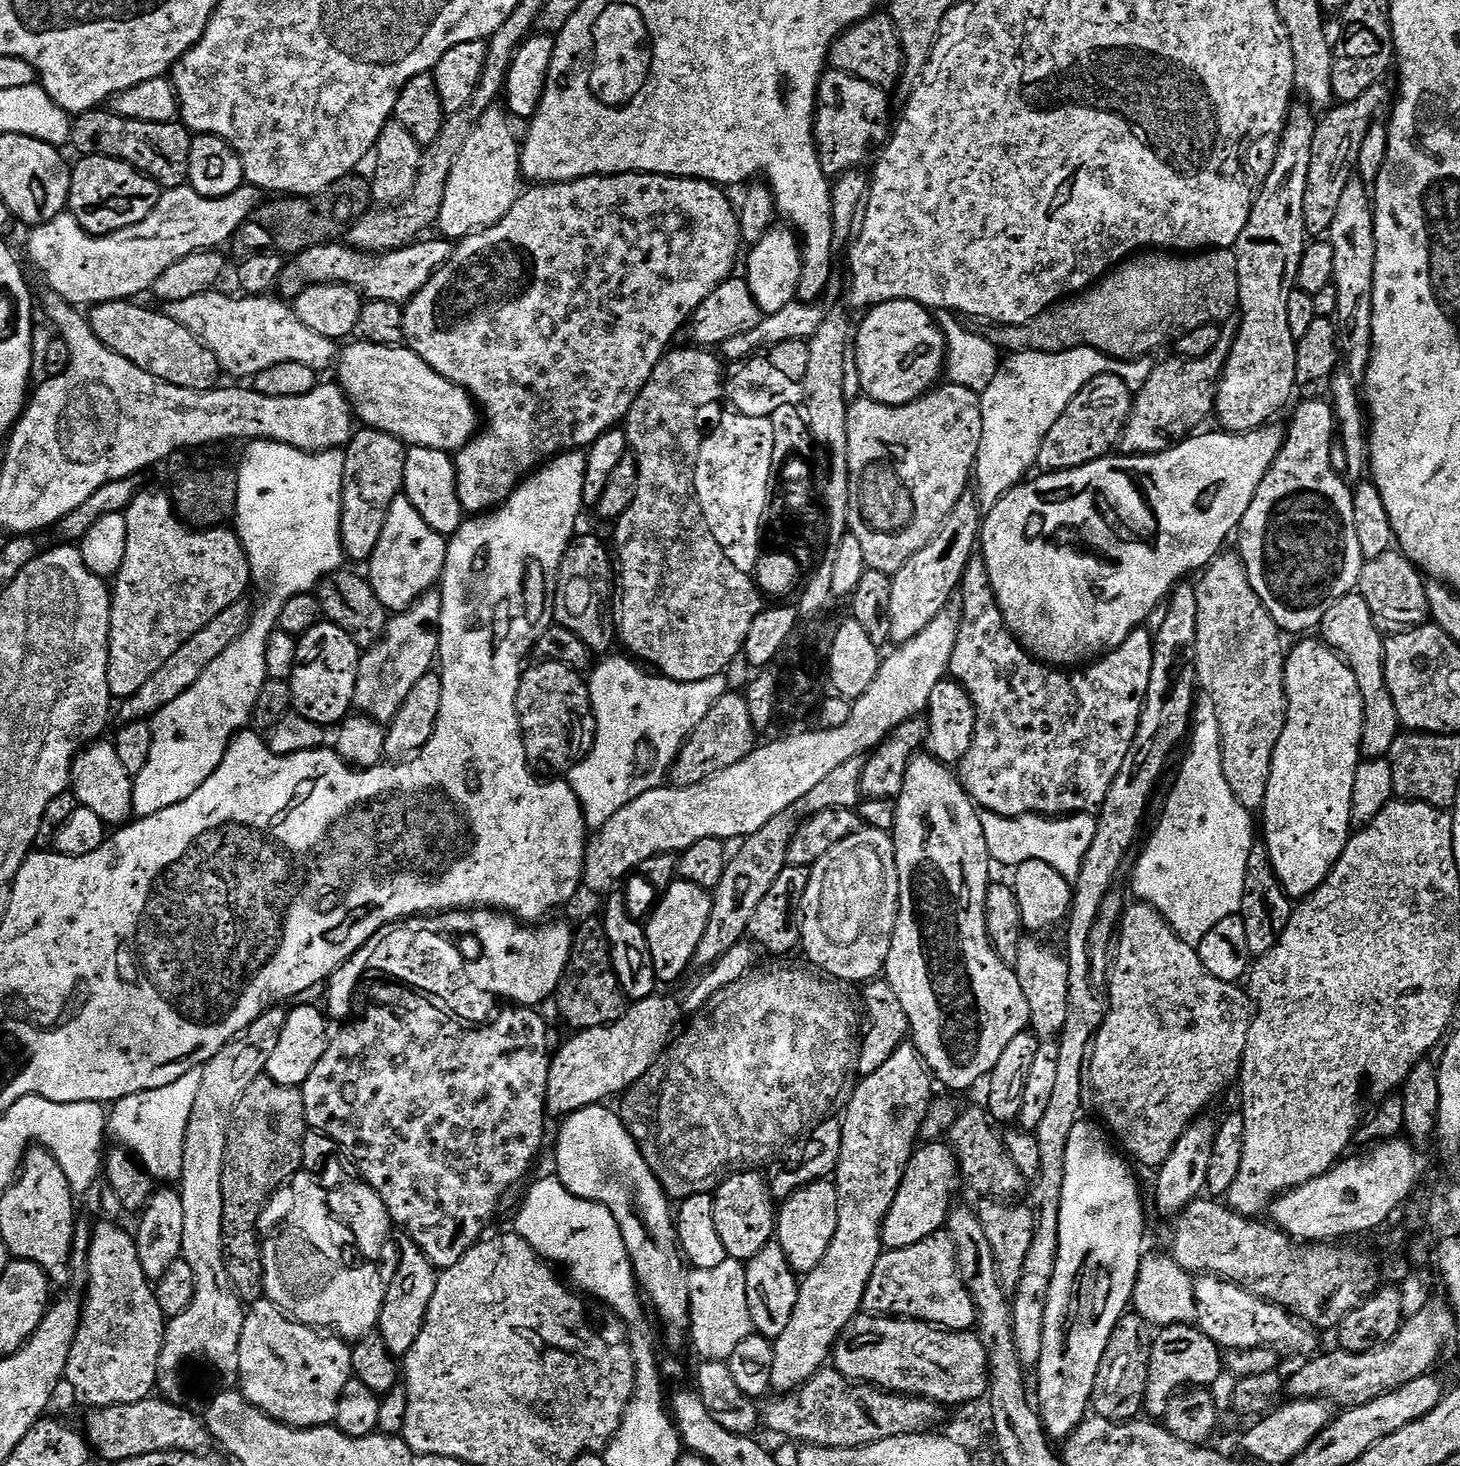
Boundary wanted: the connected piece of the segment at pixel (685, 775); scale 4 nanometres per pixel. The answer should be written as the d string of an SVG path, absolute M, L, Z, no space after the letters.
M735 690L725 692L714 706L710 706L710 714L698 722L698 726L688 740L680 747L680 753L672 763L670 780L675 787L689 788L722 770L726 766L734 766L734 762L742 762L752 753L754 741L752 741L753 711L748 708L745 697Z

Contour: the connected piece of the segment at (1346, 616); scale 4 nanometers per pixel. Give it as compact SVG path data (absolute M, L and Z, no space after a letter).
M1353 590L1348 595L1338 598L1330 610L1322 618L1318 636L1333 652L1345 660L1358 682L1358 690L1362 696L1362 738L1360 739L1360 755L1366 760L1378 760L1387 757L1390 746L1394 746L1394 738L1401 735L1398 710L1394 710L1394 698L1390 698L1390 690L1386 686L1384 673L1385 637L1376 628L1374 618L1370 618L1370 608L1361 598L1359 591Z

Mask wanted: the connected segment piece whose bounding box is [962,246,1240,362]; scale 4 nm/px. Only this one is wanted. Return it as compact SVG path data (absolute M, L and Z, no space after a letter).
M1221 246L1215 250L1200 250L1195 254L1169 254L1164 250L1148 250L1119 263L1090 288L1071 298L1057 300L1025 324L995 324L977 316L963 317L962 323L971 334L984 336L1001 353L1065 352L1071 348L1093 348L1114 360L1129 362L1147 357L1148 352L1164 343L1175 342L1180 336L1207 324L1219 325L1237 315L1240 307L1238 290L1238 262L1235 251Z

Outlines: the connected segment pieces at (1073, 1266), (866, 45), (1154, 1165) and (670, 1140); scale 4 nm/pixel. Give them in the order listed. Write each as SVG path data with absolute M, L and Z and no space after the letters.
M1081 1118L1070 1130L1070 1138L1066 1141L1062 1206L1058 1210L1058 1258L1046 1302L1042 1358L1034 1369L1034 1400L1040 1420L1047 1435L1056 1442L1067 1440L1089 1415L1094 1382L1098 1378L1110 1334L1114 1334L1114 1326L1118 1326L1120 1319L1129 1311L1145 1251L1144 1204L1140 1201L1136 1176L1128 1169L1129 1161L1114 1147L1109 1133L1099 1123L1096 1124L1091 1124L1088 1118Z
M873 14L851 24L832 41L832 47L828 49L828 64L835 71L870 82L876 88L891 89L891 84L899 81L904 70L904 51L900 48L900 36L891 19L884 14Z
M1139 902L1129 903L1120 917L1118 939L1114 944L1114 959L1111 961L1110 975L1106 981L1107 988L1108 1000L1106 996L1104 1021L1100 1023L1100 1031L1096 1033L1095 1041L1090 1048L1093 1058L1091 1077L1095 1096L1094 1108L1096 1112L1100 1111L1101 1118L1099 1117L1099 1119L1102 1121L1103 1127L1114 1137L1115 1143L1133 1161L1136 1159L1138 1163L1145 1164L1146 1167L1152 1168L1151 1170L1156 1170L1166 1162L1166 1158L1170 1158L1170 1150L1174 1150L1174 1142L1178 1142L1178 1138L1182 1138L1182 1134L1192 1125L1193 1120L1203 1113L1200 1111L1215 1096L1222 1095L1231 1084L1233 1087L1237 1083L1240 1074L1240 1061L1244 1059L1248 1025L1252 1022L1250 996L1239 983L1227 984L1211 976L1206 970L1206 966L1202 966L1199 951L1193 945L1182 942L1156 910L1149 907L1148 904Z
M772 968L769 972L760 971L753 971L743 980L718 990L718 994L709 998L703 1008L687 1021L688 1029L686 1024L683 1031L660 1053L650 1070L646 1070L646 1074L642 1074L642 1078L638 1078L638 1082L634 1082L619 1101L621 1122L634 1138L646 1166L663 1187L668 1188L671 1182L682 1180L688 1190L696 1188L701 1194L711 1193L716 1184L712 1176L731 1176L737 1161L742 1162L741 1167L746 1170L756 1170L771 1164L785 1151L786 1146L807 1136L822 1122L839 1117L848 1104L848 1097L854 1087L854 1044L852 1048L852 1000L844 989L847 987L841 981L816 970L807 972L804 968Z

